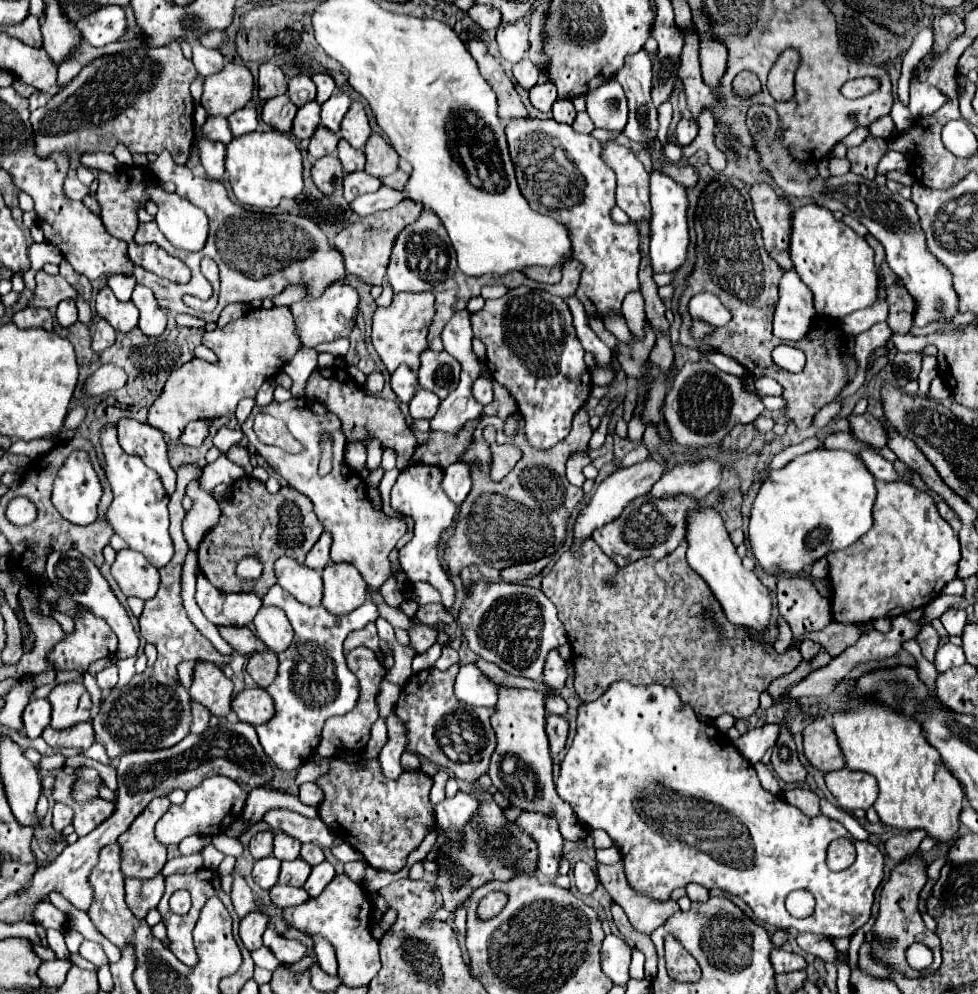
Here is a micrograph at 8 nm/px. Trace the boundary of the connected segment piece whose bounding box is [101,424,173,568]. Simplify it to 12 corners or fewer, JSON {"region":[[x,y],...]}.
{"region":[[101,428],[113,492],[105,520],[155,568],[169,564],[169,496],[141,458]]}

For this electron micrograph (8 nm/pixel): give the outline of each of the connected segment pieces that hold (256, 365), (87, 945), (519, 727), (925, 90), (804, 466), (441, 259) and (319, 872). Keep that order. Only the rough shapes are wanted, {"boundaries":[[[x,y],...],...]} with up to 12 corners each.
{"boundaries":[[[287,306],[205,332],[147,422],[173,442],[231,416],[303,346]],[[83,940],[79,956],[91,960],[99,968],[107,964],[103,948]],[[497,684],[489,776],[523,812],[589,832],[553,784],[539,690]],[[927,82],[911,84],[909,110],[915,120],[937,112],[947,94]],[[813,450],[771,472],[749,550],[797,574],[873,524],[859,456]],[[427,208],[397,234],[387,280],[433,292],[428,348],[485,276],[459,270],[445,226]],[[329,862],[311,870],[303,888],[319,896],[335,876]]]}

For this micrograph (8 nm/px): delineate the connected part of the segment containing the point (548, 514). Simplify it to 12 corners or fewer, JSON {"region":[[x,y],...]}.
{"region":[[593,430],[523,458],[501,482],[483,458],[443,544],[449,574],[553,556],[583,498],[565,464]]}

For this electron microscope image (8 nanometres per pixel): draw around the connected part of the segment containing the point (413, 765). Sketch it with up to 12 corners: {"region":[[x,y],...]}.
{"region":[[407,750],[401,756],[403,770],[421,770],[417,754]]}

